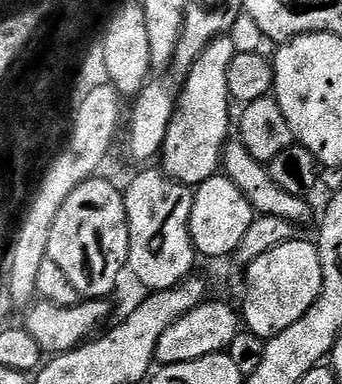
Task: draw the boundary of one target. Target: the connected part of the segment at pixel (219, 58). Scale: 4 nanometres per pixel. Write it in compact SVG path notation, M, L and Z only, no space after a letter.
M225 35L208 42L180 85L177 108L161 149L160 168L167 177L179 181L181 185L196 187L219 172L222 151L228 144L229 133L232 133L228 63L240 51L239 46L234 46L232 38Z

